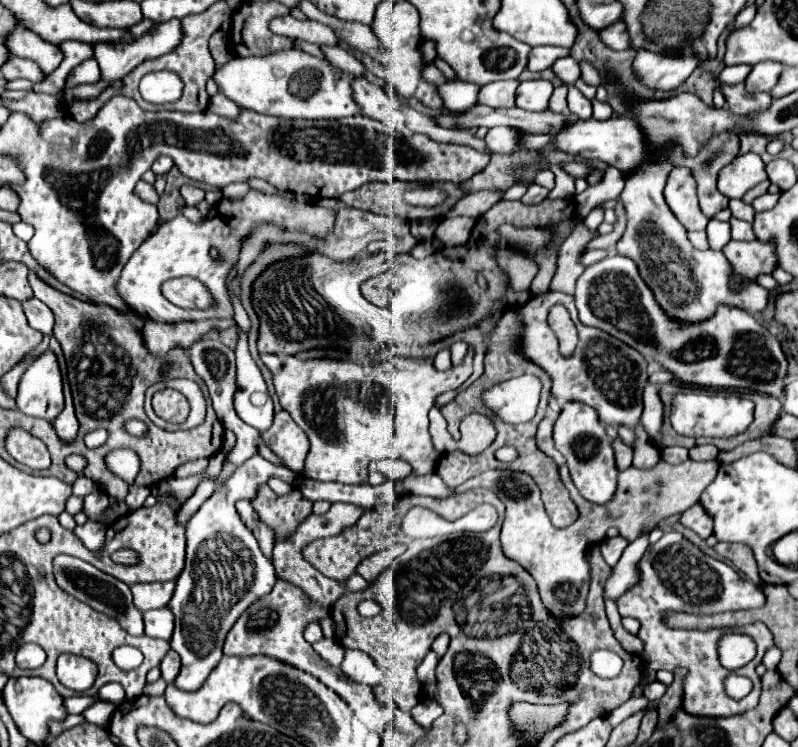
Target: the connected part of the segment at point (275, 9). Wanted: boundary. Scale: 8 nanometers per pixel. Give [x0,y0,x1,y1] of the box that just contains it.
[230,2,292,56]

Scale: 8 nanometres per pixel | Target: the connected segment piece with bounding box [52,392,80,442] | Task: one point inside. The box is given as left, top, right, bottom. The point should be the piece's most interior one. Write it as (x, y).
(66, 425)

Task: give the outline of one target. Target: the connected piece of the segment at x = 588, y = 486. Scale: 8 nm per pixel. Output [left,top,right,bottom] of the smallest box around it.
[552,402,618,504]

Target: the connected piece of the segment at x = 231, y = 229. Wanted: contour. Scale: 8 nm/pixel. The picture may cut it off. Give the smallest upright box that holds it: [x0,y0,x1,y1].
[118,190,334,322]

